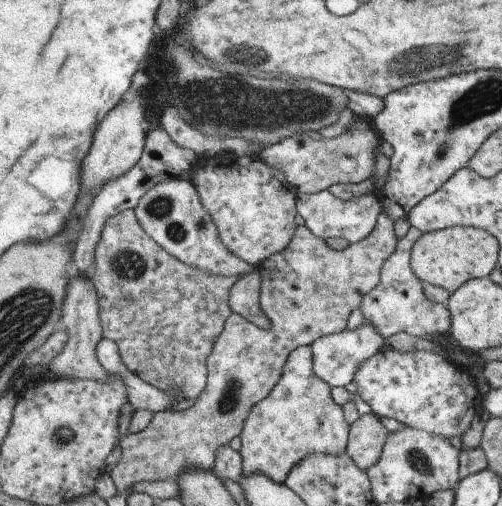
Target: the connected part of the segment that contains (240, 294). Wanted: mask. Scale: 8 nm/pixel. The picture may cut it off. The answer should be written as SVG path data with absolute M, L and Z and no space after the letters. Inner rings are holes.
M259 267L240 277L231 292L231 309L233 313L241 314L246 320L259 326L267 326L268 318L261 307L261 288L263 275Z

